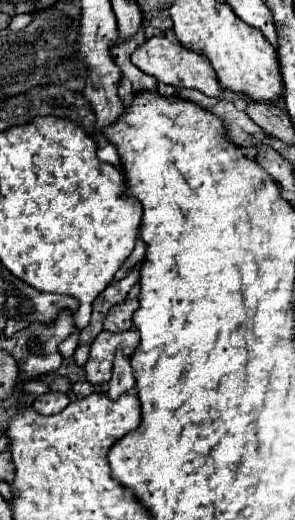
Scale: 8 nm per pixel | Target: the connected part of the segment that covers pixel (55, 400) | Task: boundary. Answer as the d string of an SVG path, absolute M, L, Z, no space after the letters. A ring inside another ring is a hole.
M49 392L49 394L37 396L37 400L33 402L33 408L35 408L39 414L57 414L57 412L61 412L67 404L69 404L69 396L67 396L67 394Z

